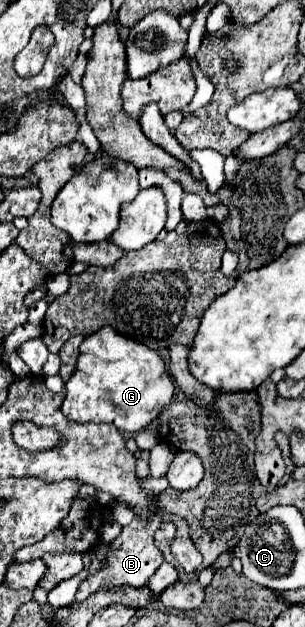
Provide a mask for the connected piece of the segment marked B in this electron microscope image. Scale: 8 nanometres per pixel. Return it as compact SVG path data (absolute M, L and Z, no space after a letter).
M133 518L133 522L127 524L123 528L123 532L113 540L113 546L109 550L109 556L107 556L103 568L95 576L91 576L79 584L77 602L83 602L89 594L93 594L101 588L119 588L119 586L141 588L141 586L145 586L145 582L155 574L155 570L163 562L163 554L153 544L153 534L157 528L159 528L157 518L153 518L151 522L143 522L139 518Z

